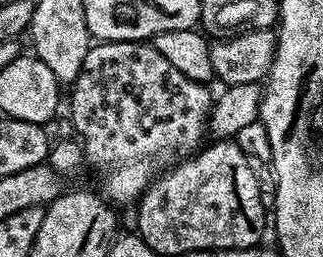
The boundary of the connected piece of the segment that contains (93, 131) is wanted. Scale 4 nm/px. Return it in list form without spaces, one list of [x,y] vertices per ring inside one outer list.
[[[136,41],[133,43],[105,43],[96,42],[92,46],[91,51],[85,57],[85,65],[81,65],[81,73],[77,73],[74,83],[70,84],[71,91],[71,123],[75,126],[74,134],[80,143],[83,144],[83,153],[88,164],[96,163],[99,166],[99,187],[98,194],[102,195],[108,203],[116,208],[122,209],[130,205],[138,204],[142,199],[144,191],[154,179],[159,178],[164,171],[168,170],[172,165],[180,162],[184,157],[190,157],[204,146],[205,138],[209,131],[209,116],[211,114],[211,105],[213,95],[207,92],[208,88],[201,83],[195,83],[189,77],[185,77],[185,73],[181,73],[181,69],[177,69],[174,65],[169,65],[169,61],[165,61],[165,57],[161,57],[161,53],[155,46],[147,41]]]

